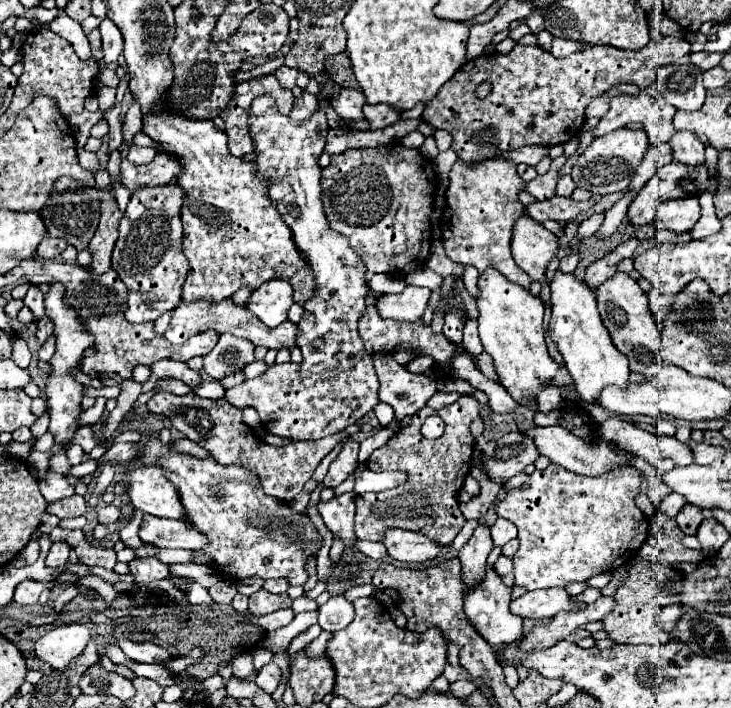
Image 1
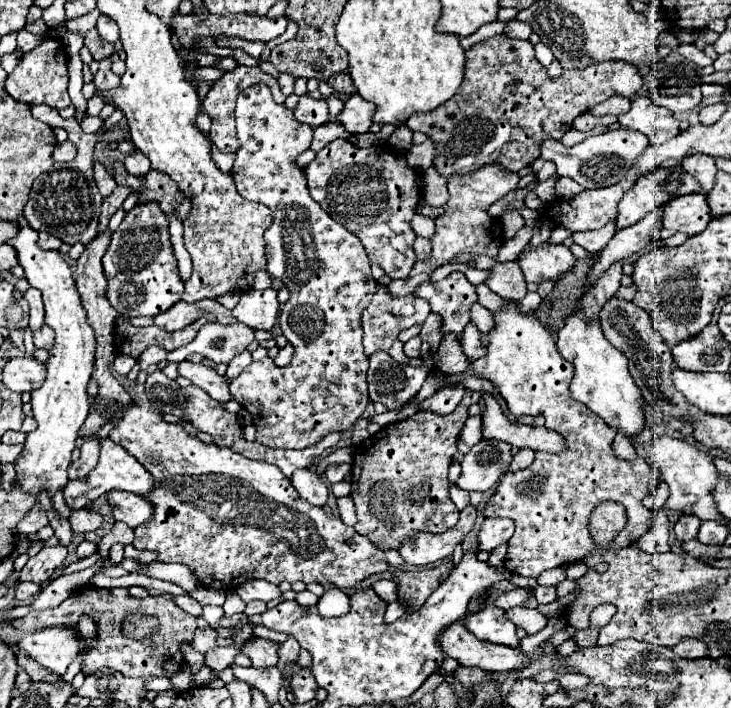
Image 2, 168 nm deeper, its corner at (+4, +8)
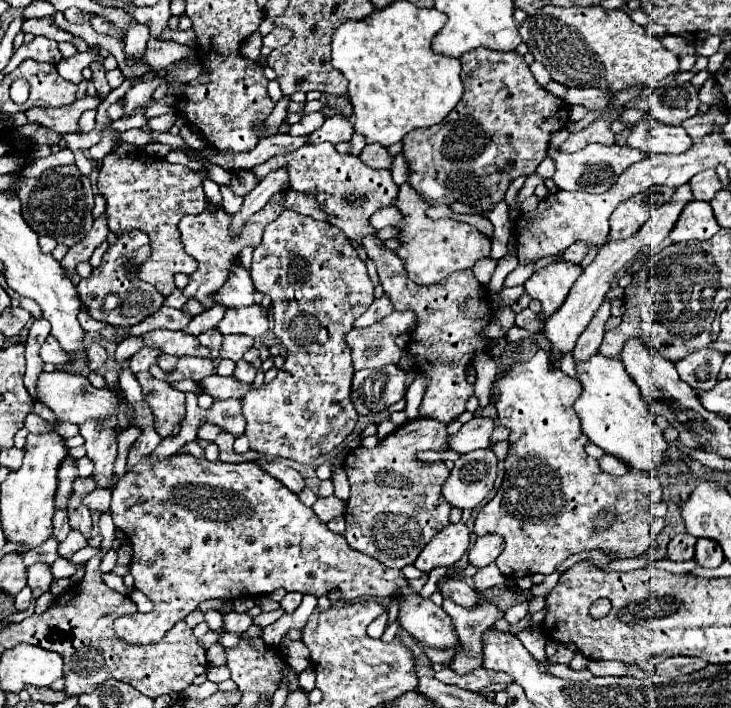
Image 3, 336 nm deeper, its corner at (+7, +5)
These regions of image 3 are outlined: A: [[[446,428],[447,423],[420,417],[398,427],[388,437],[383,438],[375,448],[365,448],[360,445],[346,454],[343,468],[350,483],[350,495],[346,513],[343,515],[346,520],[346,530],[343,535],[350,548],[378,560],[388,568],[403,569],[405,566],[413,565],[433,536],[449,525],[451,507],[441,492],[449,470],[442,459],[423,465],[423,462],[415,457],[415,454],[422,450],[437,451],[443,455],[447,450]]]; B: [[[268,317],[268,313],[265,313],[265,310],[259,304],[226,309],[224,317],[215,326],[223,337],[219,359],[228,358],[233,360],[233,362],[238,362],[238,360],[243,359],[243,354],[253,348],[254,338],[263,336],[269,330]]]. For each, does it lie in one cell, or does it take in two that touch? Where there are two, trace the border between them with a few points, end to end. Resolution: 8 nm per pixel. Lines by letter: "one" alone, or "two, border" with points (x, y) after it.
A: one
B: two, border (222, 336), (243, 334), (250, 335), (253, 338)

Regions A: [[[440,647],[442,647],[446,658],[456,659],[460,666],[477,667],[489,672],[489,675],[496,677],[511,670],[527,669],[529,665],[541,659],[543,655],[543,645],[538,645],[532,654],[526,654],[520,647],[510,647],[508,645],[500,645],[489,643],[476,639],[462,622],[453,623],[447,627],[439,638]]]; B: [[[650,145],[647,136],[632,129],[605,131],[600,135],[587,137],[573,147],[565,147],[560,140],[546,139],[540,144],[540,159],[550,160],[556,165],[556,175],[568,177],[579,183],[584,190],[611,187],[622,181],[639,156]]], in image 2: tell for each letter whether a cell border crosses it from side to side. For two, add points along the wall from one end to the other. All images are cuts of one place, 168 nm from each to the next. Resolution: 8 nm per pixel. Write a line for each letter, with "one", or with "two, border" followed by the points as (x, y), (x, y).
A: one
B: one

